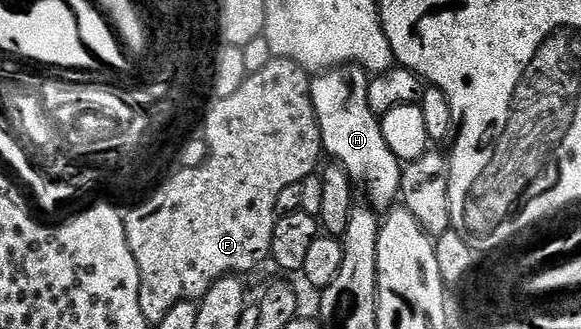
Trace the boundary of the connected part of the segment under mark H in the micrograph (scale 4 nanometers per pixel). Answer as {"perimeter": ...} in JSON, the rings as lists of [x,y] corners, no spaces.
{"perimeter":[[[345,65],[332,66],[329,70],[316,73],[311,78],[311,103],[317,116],[317,124],[323,141],[323,153],[334,165],[340,168],[351,177],[352,183],[360,191],[367,193],[366,201],[372,210],[376,212],[387,212],[400,201],[399,185],[403,171],[401,163],[393,152],[389,152],[389,144],[385,144],[385,136],[381,136],[380,115],[369,108],[369,81],[368,71],[359,66]]]}

